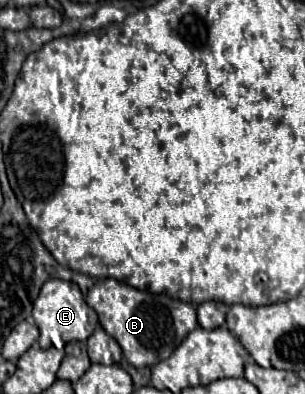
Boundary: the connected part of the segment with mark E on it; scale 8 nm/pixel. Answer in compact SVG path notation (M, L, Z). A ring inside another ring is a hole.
M58 278L44 282L44 288L40 290L40 296L34 302L34 312L32 314L34 314L36 326L40 328L40 340L33 346L56 348L56 350L64 352L64 355L64 347L68 342L86 340L98 325L98 315L84 302L80 288L74 282L66 282L66 280L58 280Z

